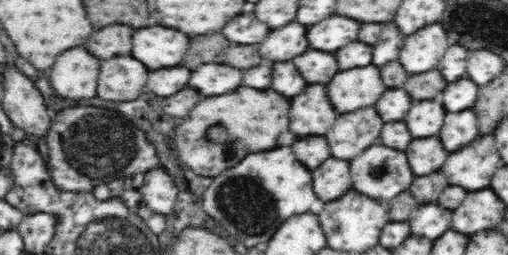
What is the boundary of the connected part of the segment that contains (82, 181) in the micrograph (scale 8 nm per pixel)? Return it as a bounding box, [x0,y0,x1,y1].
[44,108,160,194]

